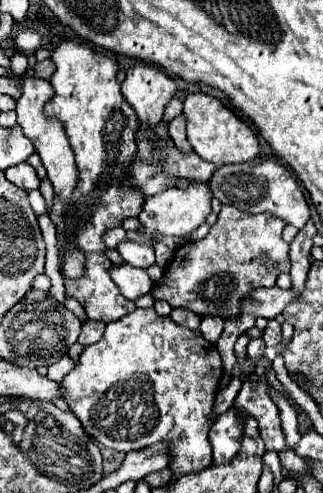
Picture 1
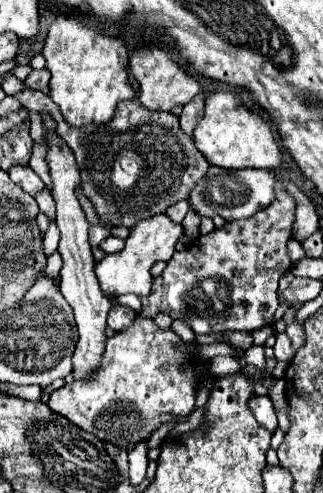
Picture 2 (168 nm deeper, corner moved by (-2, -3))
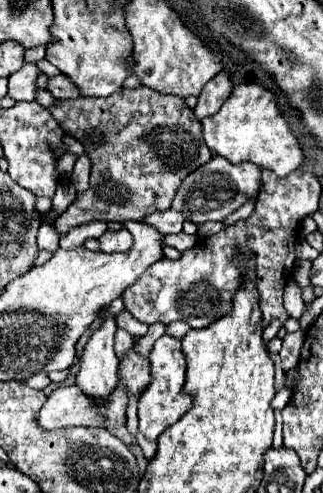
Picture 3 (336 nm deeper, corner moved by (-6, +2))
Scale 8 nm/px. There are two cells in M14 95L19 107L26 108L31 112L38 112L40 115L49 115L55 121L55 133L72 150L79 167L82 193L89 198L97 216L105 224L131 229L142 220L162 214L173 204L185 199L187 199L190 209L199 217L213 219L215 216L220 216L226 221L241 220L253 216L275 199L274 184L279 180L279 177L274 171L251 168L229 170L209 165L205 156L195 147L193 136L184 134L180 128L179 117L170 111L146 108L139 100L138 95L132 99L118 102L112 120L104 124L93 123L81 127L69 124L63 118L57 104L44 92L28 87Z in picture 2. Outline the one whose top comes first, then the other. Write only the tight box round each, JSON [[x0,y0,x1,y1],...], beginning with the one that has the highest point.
[[14,88,209,228],[186,165,279,221]]

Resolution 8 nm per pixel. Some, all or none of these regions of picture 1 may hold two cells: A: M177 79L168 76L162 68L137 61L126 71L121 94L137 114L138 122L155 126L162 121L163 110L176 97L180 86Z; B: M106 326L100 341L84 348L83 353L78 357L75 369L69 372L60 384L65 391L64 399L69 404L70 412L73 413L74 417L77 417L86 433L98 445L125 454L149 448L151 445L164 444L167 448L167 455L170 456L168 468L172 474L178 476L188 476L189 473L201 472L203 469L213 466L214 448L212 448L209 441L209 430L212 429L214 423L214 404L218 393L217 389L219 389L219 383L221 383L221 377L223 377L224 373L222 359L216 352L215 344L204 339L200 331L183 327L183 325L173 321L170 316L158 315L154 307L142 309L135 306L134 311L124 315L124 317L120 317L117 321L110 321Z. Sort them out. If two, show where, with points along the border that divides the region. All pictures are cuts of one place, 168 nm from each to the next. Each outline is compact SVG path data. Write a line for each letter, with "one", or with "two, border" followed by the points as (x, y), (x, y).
A: one
B: one

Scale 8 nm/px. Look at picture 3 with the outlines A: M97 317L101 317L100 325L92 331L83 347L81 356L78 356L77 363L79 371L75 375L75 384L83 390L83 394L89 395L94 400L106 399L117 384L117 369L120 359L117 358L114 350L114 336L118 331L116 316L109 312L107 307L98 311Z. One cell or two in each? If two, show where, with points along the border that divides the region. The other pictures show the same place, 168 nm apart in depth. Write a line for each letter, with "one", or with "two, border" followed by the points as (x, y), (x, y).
A: one

